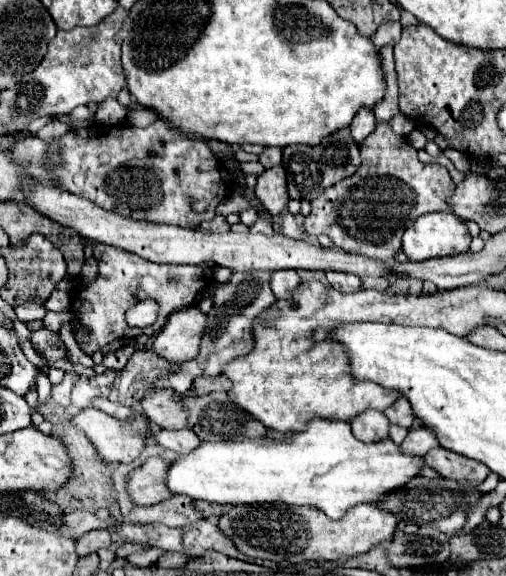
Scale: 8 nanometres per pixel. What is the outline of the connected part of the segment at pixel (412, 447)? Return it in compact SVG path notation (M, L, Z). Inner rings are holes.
M425 426L411 428L409 434L407 434L407 438L401 444L401 448L407 454L417 454L417 456L425 456L431 448L437 448L437 446L439 446L437 436L433 434L431 428L425 428Z

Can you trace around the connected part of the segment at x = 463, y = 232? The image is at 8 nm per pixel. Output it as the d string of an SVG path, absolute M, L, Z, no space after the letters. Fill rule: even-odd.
M433 212L421 216L403 234L403 252L409 260L455 256L469 250L471 234L453 212Z

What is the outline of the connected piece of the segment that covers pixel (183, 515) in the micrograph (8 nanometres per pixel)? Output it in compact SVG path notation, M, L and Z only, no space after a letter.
M173 496L155 506L137 506L131 512L133 522L161 522L165 526L187 526L201 518L221 516L223 504L209 504L205 500L193 500L189 496Z

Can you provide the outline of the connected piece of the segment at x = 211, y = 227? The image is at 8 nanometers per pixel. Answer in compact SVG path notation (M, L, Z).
M215 216L211 222L203 222L201 224L201 230L205 230L205 232L229 232L229 224L227 224L227 220L223 218L223 216Z

